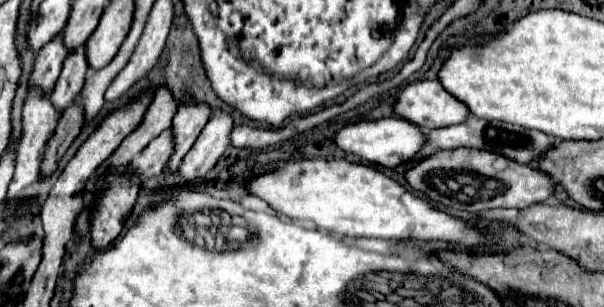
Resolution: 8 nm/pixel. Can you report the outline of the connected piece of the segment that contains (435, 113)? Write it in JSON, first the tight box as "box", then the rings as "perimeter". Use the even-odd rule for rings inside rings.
{"box":[392,81,468,129],"perimeter":[[[414,81],[406,85],[392,105],[394,113],[418,127],[438,129],[462,123],[468,115],[466,105],[448,95],[440,81]]]}

